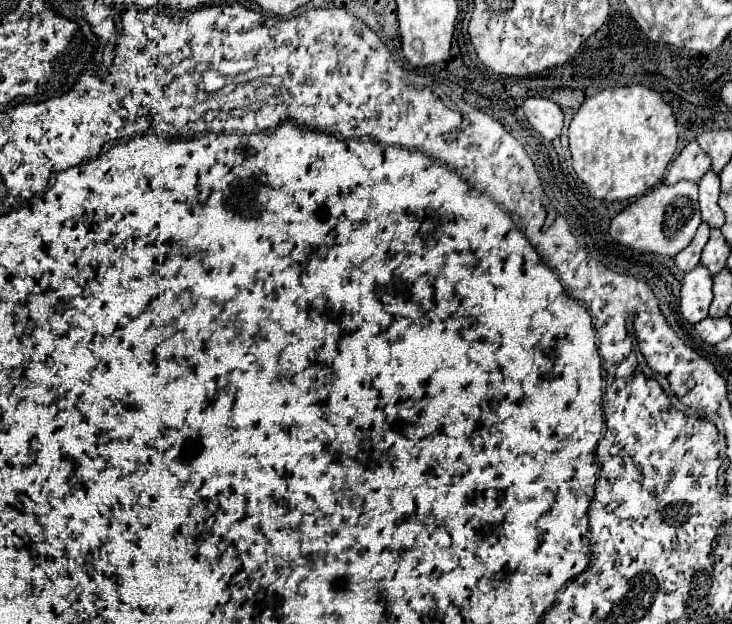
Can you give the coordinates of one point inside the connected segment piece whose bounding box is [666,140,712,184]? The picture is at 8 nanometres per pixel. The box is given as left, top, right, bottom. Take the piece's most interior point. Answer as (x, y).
(692, 162)

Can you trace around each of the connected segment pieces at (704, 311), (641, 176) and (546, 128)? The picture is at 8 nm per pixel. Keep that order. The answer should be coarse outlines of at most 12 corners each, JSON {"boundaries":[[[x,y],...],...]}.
{"boundaries":[[[704,264],[684,274],[680,312],[696,324],[708,316],[712,274]],[[606,88],[570,128],[598,200],[642,196],[676,152],[670,104]],[[548,98],[524,100],[528,122],[546,138],[560,136],[564,114]]]}

